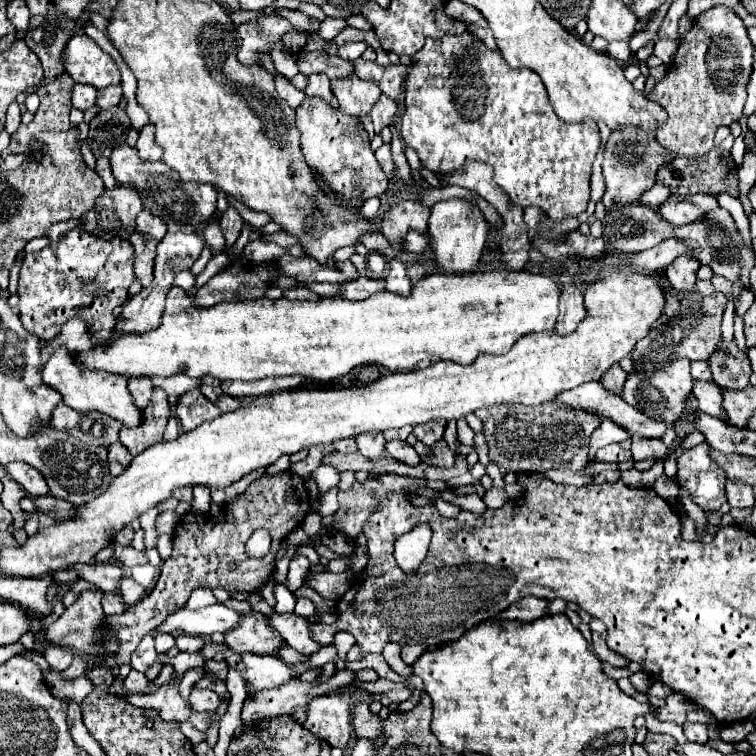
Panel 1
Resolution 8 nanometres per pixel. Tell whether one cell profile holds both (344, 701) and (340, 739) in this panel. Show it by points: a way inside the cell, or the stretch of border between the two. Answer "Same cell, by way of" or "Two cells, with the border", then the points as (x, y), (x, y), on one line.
Same cell, by way of (342, 722)

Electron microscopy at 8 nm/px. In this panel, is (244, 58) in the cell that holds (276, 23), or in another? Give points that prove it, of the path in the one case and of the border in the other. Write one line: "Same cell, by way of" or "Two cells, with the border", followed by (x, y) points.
Same cell, by way of (244, 54)

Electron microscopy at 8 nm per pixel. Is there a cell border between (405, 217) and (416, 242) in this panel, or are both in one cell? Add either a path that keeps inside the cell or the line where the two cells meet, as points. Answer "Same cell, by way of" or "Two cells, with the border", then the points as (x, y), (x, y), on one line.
Two cells, with the border (408, 253), (405, 242), (405, 236), (410, 231), (417, 231), (421, 234), (428, 233)

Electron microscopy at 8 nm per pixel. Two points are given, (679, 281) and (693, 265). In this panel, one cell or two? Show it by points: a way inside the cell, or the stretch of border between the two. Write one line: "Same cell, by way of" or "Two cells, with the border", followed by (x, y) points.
Same cell, by way of (680, 276)

